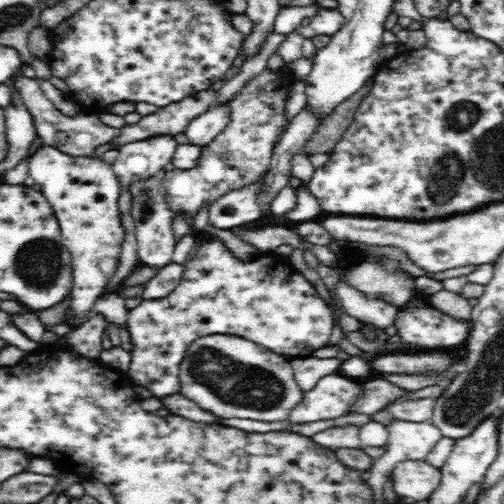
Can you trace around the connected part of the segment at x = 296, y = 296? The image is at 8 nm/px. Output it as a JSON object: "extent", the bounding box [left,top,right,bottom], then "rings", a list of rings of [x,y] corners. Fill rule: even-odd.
{"extent":[127,239,334,398],"rings":[[[215,239],[213,242],[205,243],[200,246],[200,248],[194,249],[191,253],[190,258],[183,266],[182,276],[179,280],[178,286],[166,297],[161,299],[144,299],[138,306],[129,309],[127,314],[127,330],[130,332],[130,342],[133,344],[132,350],[129,352],[131,354],[131,361],[129,366],[129,376],[135,385],[142,386],[150,392],[152,396],[162,398],[170,395],[180,394],[180,376],[179,368],[182,364],[182,360],[186,358],[187,348],[190,344],[194,343],[196,339],[203,338],[203,336],[208,335],[236,335],[246,340],[255,342],[262,347],[266,347],[271,351],[274,351],[279,355],[289,355],[293,357],[310,357],[314,350],[318,348],[326,347],[328,345],[328,338],[332,334],[332,326],[334,326],[334,318],[332,318],[332,312],[328,308],[328,304],[316,294],[314,286],[310,282],[306,282],[302,278],[302,274],[296,274],[297,270],[294,270],[290,266],[289,262],[286,262],[286,258],[280,254],[276,254],[274,251],[262,251],[262,256],[252,260],[252,262],[240,262],[236,260],[228,250],[226,246],[218,240]]]}

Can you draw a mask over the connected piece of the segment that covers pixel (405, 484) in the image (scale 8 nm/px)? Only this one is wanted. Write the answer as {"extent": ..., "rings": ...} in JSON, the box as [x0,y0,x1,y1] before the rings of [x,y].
{"extent":[390,460,440,501],"rings":[[[404,460],[396,464],[390,474],[396,494],[408,496],[416,501],[423,501],[440,486],[440,469],[425,460]]]}

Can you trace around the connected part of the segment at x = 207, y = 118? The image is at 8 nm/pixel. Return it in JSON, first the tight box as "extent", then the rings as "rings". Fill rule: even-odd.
{"extent":[183,104,230,148],"rings":[[[216,104],[188,123],[183,133],[188,139],[188,144],[202,148],[215,140],[224,128],[228,128],[228,122],[230,122],[228,104]]]}

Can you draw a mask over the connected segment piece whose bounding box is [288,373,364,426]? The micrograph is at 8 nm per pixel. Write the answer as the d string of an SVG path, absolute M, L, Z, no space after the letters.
M326 374L312 390L303 396L303 402L292 408L288 418L291 426L335 419L350 412L364 388L343 374Z

